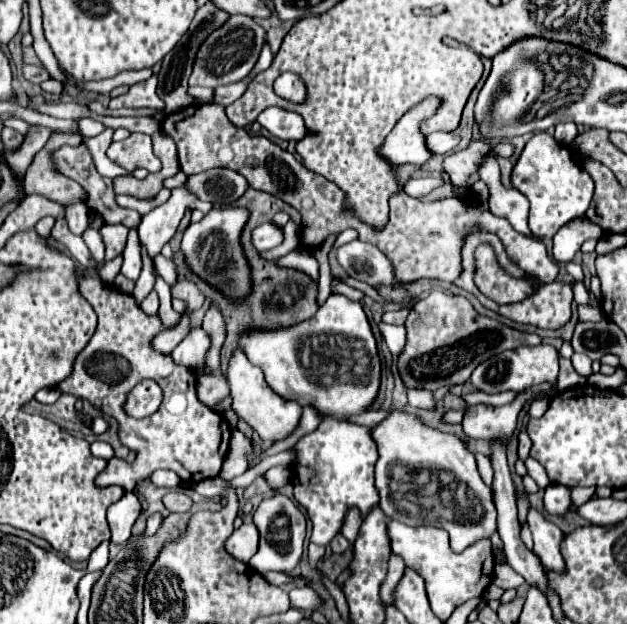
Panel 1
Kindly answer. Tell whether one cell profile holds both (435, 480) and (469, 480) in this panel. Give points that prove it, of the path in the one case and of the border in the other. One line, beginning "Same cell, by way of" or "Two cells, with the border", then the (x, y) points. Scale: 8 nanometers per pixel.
Same cell, by way of (440, 464)

